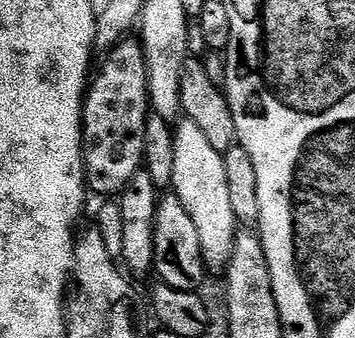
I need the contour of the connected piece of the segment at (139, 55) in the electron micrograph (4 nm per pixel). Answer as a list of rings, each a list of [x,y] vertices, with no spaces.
[[[126,38],[115,45],[110,51],[103,56],[103,65],[98,68],[94,73],[93,79],[90,81],[89,87],[85,93],[85,99],[83,102],[83,172],[87,176],[87,187],[92,193],[95,192],[99,198],[115,198],[122,192],[123,188],[131,181],[133,174],[140,171],[145,164],[145,126],[147,125],[148,116],[152,115],[152,107],[150,100],[150,88],[149,88],[149,70],[146,69],[145,50],[143,45],[138,39]]]

